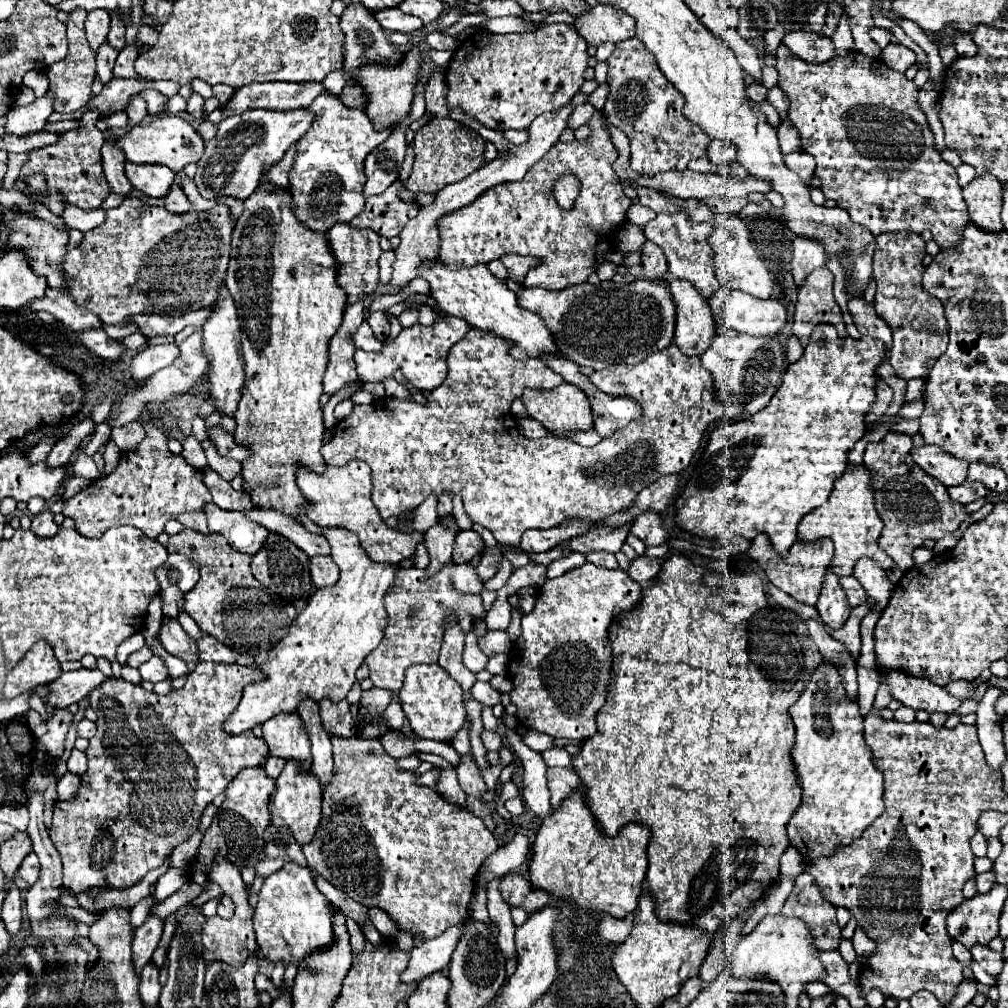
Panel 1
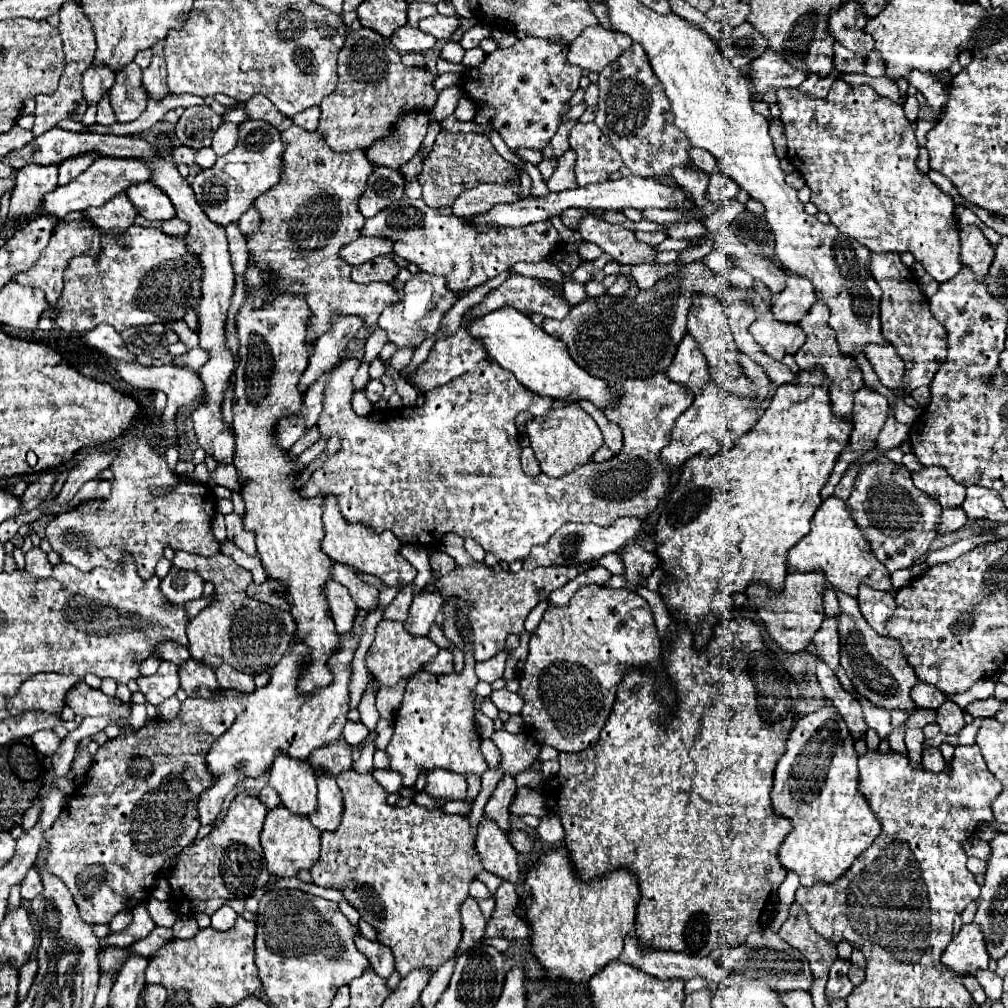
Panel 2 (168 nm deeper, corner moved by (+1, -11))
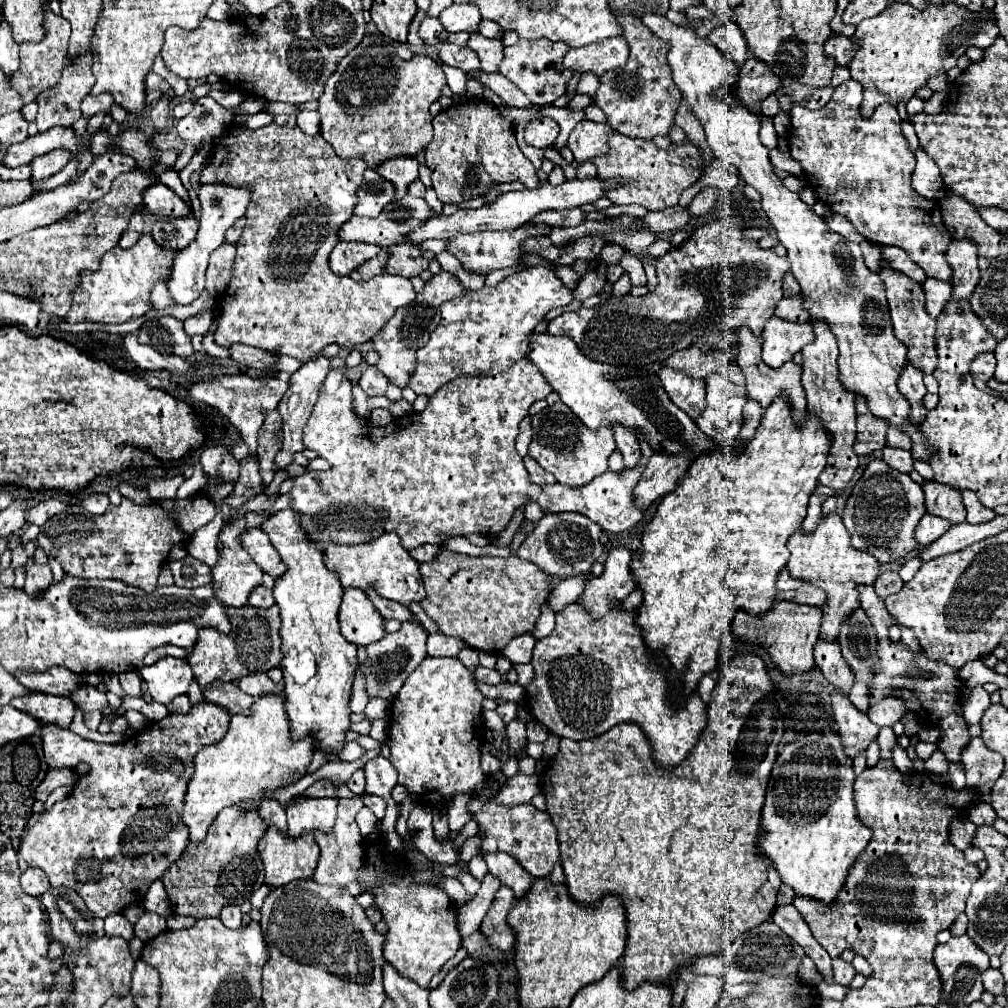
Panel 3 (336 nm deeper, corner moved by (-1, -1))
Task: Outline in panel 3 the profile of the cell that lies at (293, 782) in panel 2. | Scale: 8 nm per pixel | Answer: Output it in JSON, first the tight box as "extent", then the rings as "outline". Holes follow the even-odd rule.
{"extent":[286,796,336,838],"outline":[[[296,796],[286,804],[286,814],[288,834],[294,838],[312,830],[330,832],[336,818],[336,800]]]}

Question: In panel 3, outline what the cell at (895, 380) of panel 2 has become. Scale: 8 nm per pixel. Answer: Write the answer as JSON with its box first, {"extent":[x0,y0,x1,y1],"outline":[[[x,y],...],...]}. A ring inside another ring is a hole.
{"extent":[898,362,926,424],"outline":[[[910,362],[900,370],[898,378],[898,390],[904,394],[904,398],[910,402],[910,420],[914,424],[920,424],[922,418],[926,416],[926,408],[922,404],[922,398],[926,394],[926,386],[922,382],[922,372],[914,368]]]}

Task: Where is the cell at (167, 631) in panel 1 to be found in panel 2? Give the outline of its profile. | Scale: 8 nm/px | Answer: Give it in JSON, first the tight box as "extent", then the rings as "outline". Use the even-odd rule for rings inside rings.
{"extent":[180,660,220,696],"outline":[[[188,660],[180,666],[180,684],[188,696],[212,696],[212,692],[220,692],[220,684],[216,684],[216,674],[212,668],[198,660]]]}

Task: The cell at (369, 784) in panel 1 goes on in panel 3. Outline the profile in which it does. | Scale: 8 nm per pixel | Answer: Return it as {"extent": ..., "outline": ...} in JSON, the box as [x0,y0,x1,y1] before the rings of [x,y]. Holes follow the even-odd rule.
{"extent":[356,830,462,988],"outline":[[[412,830],[402,836],[402,848],[398,852],[380,842],[366,842],[364,862],[358,868],[356,882],[364,888],[364,892],[374,896],[374,904],[386,922],[388,930],[384,958],[396,970],[400,970],[404,978],[410,978],[422,988],[428,988],[432,976],[456,954],[462,940],[456,926],[456,908],[448,894],[436,884],[444,880],[442,870],[446,864],[428,860],[426,868],[420,868],[406,858],[412,850],[416,850]]]}

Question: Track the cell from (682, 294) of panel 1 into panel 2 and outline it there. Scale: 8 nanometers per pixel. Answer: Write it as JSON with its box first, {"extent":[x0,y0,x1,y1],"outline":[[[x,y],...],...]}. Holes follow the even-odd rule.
{"extent":[666,334,710,398],"outline":[[[686,334],[684,340],[680,342],[674,362],[666,370],[666,376],[670,380],[676,380],[678,384],[684,384],[684,388],[692,392],[692,398],[696,398],[704,384],[710,380],[708,364],[704,356],[700,356],[700,350],[690,334]]]}

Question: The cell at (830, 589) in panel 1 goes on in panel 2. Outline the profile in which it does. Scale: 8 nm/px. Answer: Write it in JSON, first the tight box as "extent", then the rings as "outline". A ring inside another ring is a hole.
{"extent":[814,618,840,668],"outline":[[[824,618],[820,630],[814,634],[814,656],[824,660],[830,668],[838,668],[838,650],[840,650],[840,636],[836,630],[836,618]]]}

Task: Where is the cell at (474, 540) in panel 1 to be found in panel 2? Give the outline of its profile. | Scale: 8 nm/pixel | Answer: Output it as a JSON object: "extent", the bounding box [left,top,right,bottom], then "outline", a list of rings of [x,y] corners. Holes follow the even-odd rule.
{"extent":[430,550,456,576],"outline":[[[436,550],[436,552],[430,554],[430,566],[432,566],[434,572],[438,572],[438,576],[442,576],[442,574],[452,572],[452,570],[456,568],[456,562],[454,562],[454,558],[450,558],[446,552]]]}

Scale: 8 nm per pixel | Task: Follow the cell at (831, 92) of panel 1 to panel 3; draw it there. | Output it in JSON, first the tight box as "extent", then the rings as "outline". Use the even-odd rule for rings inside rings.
{"extent":[788,80,952,282],"outline":[[[856,80],[840,84],[834,90],[832,100],[820,110],[808,110],[802,104],[792,102],[790,134],[788,134],[790,156],[802,164],[804,176],[808,178],[818,198],[826,202],[836,214],[848,218],[864,238],[868,238],[870,242],[892,244],[902,248],[908,254],[908,258],[914,260],[926,272],[926,276],[950,282],[952,266],[946,260],[946,248],[952,242],[952,234],[942,222],[938,200],[924,198],[912,188],[912,172],[916,160],[912,148],[908,146],[906,136],[900,130],[898,110],[894,104],[884,102],[874,110],[870,118],[864,118],[860,114],[860,102],[862,102],[862,86]]]}

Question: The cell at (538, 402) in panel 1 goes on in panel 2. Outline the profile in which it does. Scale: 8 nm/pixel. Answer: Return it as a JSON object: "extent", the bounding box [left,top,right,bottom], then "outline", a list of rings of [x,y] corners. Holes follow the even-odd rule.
{"extent":[526,406,604,478],"outline":[[[564,406],[558,410],[550,410],[548,414],[528,422],[526,432],[530,438],[530,448],[538,458],[540,470],[552,478],[560,478],[568,472],[574,472],[576,466],[592,462],[594,452],[604,444],[600,428],[580,406]]]}

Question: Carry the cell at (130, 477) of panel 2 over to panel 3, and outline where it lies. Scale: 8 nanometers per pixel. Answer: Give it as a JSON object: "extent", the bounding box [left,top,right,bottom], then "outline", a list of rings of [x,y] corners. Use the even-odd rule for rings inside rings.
{"extent":[38,492,214,590],"outline":[[[202,492],[192,494],[188,498],[172,498],[172,500],[152,500],[148,504],[136,504],[130,498],[122,498],[118,506],[110,504],[108,510],[100,516],[86,512],[80,504],[72,504],[68,510],[52,516],[42,524],[38,544],[44,548],[46,556],[56,558],[66,574],[76,574],[80,578],[118,578],[142,590],[154,590],[160,568],[168,560],[168,552],[176,544],[186,544],[192,534],[206,526],[214,518],[214,502]]]}

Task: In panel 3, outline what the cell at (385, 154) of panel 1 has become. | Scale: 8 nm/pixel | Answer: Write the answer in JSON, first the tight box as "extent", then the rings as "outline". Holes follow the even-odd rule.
{"extent":[354,168,394,216],"outline":[[[368,168],[364,172],[364,182],[356,192],[358,204],[354,208],[356,216],[378,216],[382,206],[394,200],[394,184],[378,174],[378,170]]]}

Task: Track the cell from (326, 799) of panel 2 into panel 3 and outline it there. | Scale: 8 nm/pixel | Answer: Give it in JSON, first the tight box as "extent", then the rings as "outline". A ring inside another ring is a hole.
{"extent":[314,794,364,886],"outline":[[[356,794],[352,798],[338,798],[338,816],[336,816],[336,824],[330,832],[314,832],[316,843],[320,849],[320,860],[314,872],[314,880],[318,884],[336,884],[336,886],[344,886],[348,882],[352,882],[356,878],[356,870],[358,866],[362,866],[362,844],[364,838],[358,830],[358,824],[354,824],[354,816],[358,814],[358,810],[364,806],[362,802],[364,794]]]}

